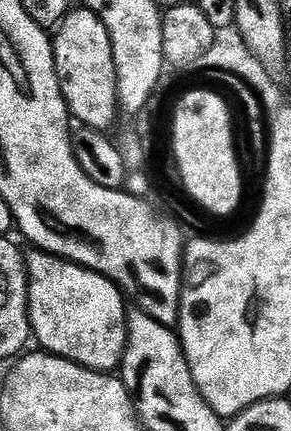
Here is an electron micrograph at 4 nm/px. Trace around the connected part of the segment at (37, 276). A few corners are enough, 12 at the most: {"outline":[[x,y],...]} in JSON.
{"outline":[[27,252],[28,319],[45,352],[112,373],[126,296],[105,275]]}

